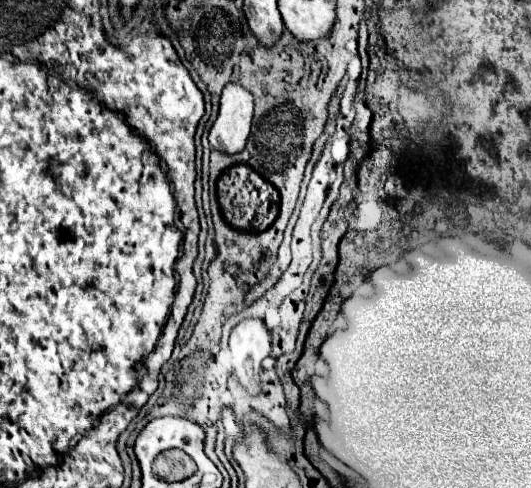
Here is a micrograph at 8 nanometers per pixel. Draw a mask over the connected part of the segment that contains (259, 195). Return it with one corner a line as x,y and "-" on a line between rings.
235,164
219,176
217,198
219,198
219,208
221,208
223,218
233,228
249,230
249,232
261,232
261,230
269,228
279,214
279,202
281,202
277,188
269,180
259,176
247,164

